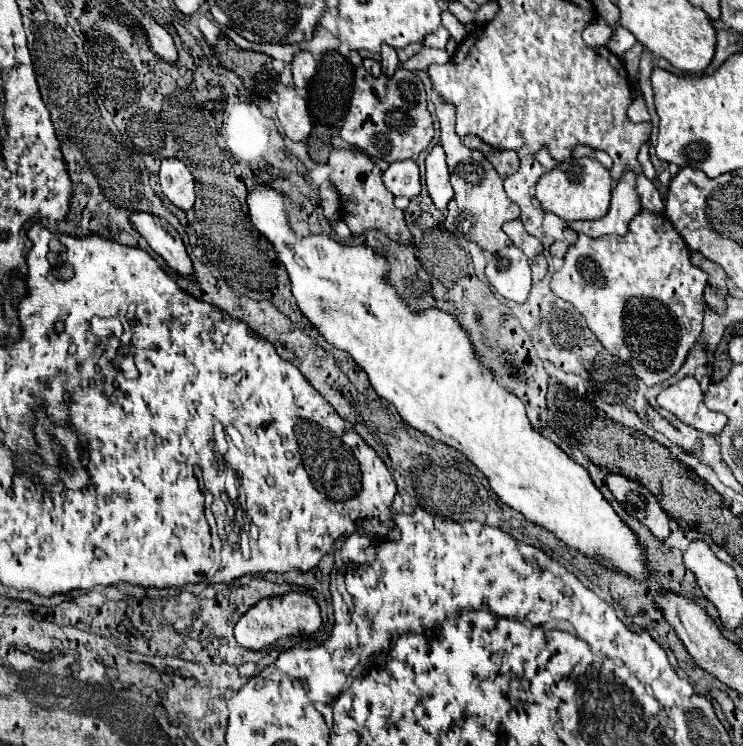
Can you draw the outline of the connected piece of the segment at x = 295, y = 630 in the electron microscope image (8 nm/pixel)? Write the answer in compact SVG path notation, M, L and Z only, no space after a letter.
M285 593L279 597L263 599L257 605L253 605L235 625L235 639L245 649L263 649L271 643L275 643L281 637L299 635L299 633L315 633L321 627L321 611L317 601L311 595L303 593Z

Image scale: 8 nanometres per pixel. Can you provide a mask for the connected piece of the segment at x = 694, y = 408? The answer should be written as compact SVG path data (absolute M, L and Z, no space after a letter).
M683 377L675 385L663 389L657 397L659 407L677 415L683 423L695 427L697 431L719 435L727 423L727 417L705 407L703 391L695 377Z

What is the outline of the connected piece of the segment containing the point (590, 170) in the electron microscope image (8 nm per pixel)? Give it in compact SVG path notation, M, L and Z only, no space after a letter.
M583 157L579 161L565 165L565 169L555 167L549 175L541 175L541 179L537 181L535 197L545 211L551 211L563 221L571 223L577 219L601 219L609 209L611 189L613 181L609 171L597 159Z

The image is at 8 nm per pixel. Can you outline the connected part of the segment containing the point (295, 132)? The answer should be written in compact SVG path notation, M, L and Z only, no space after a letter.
M285 87L277 101L277 119L285 135L293 141L305 141L313 129L307 100L297 95L295 87Z

